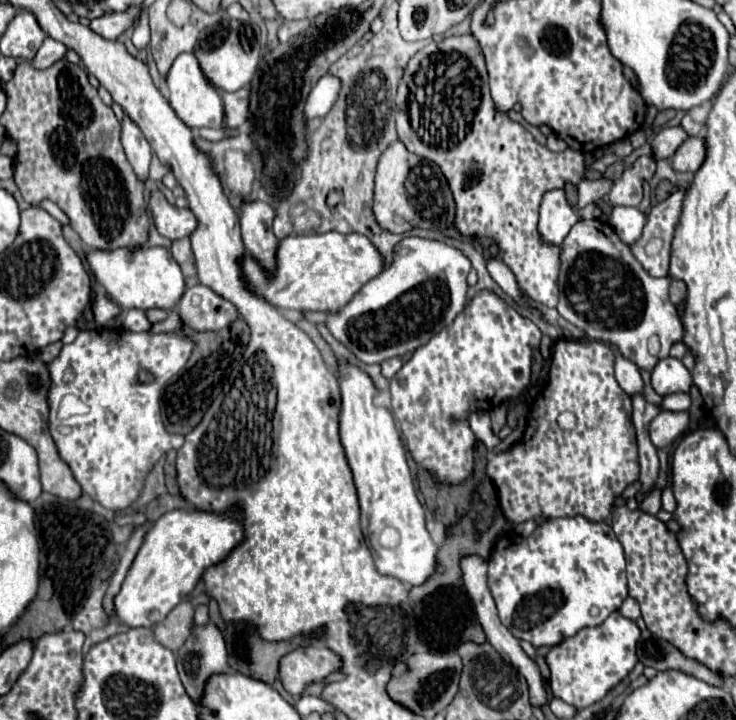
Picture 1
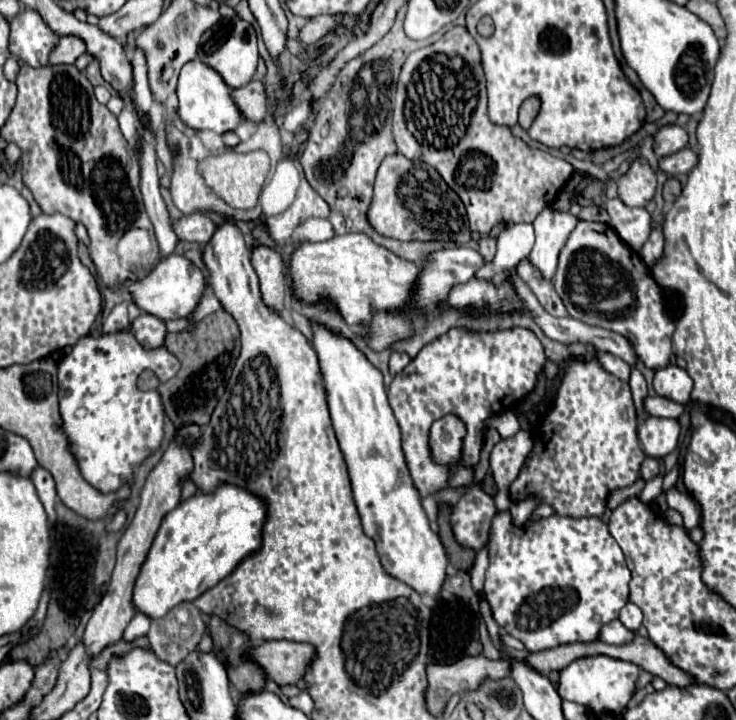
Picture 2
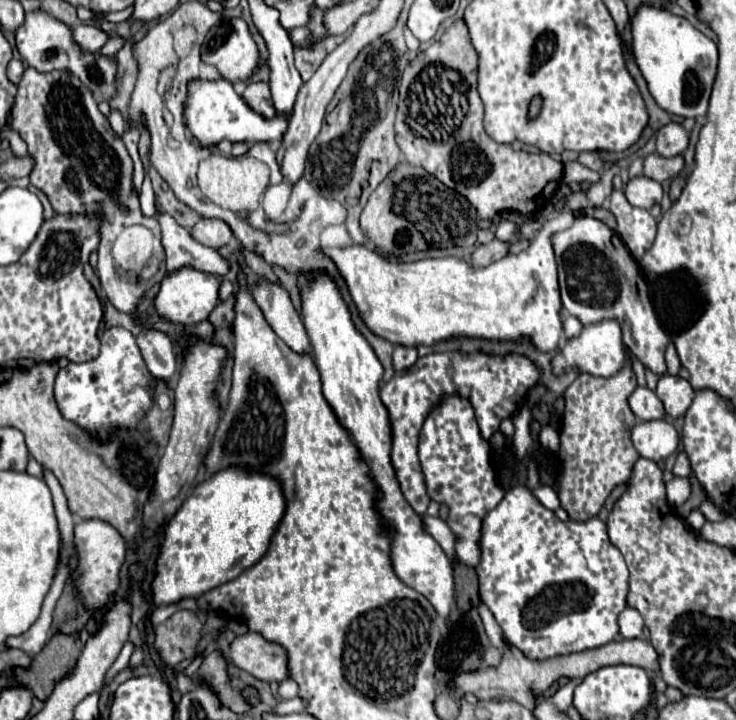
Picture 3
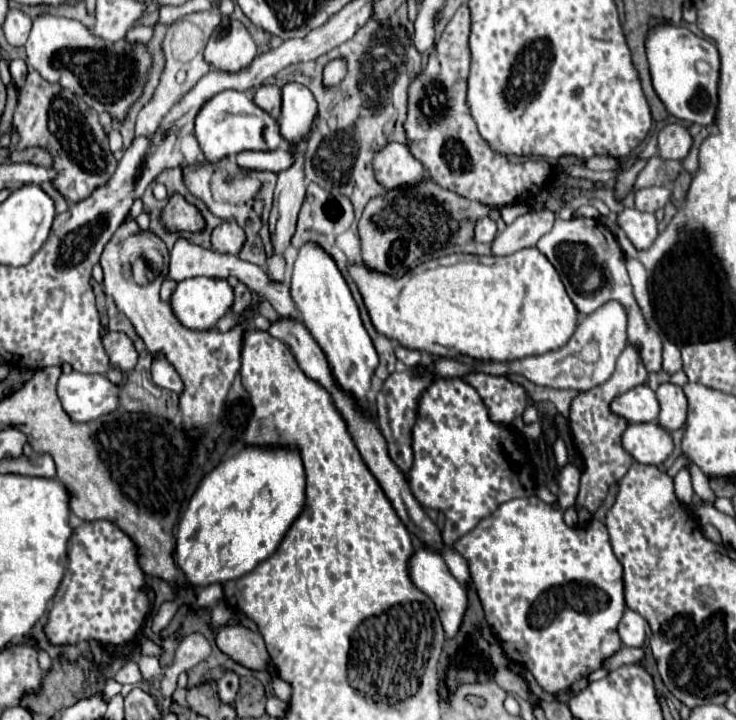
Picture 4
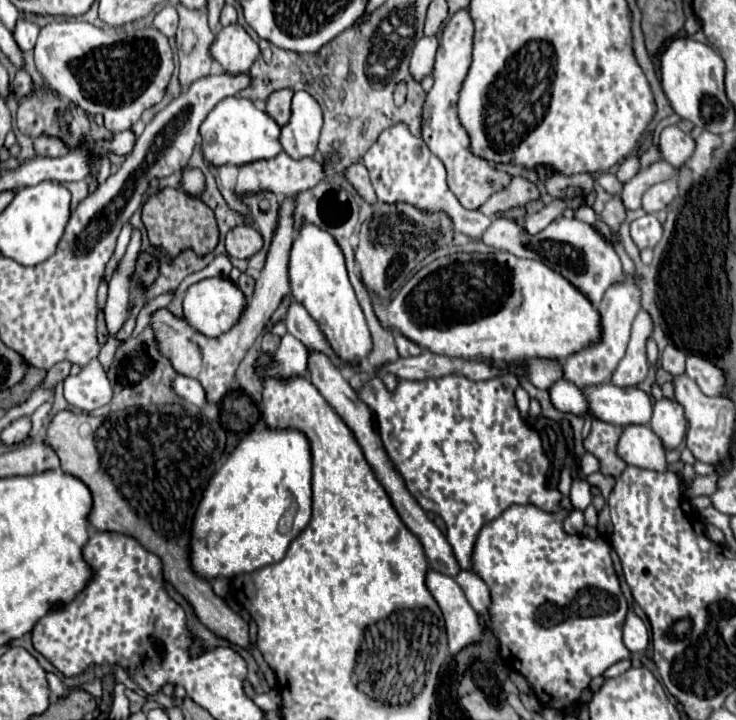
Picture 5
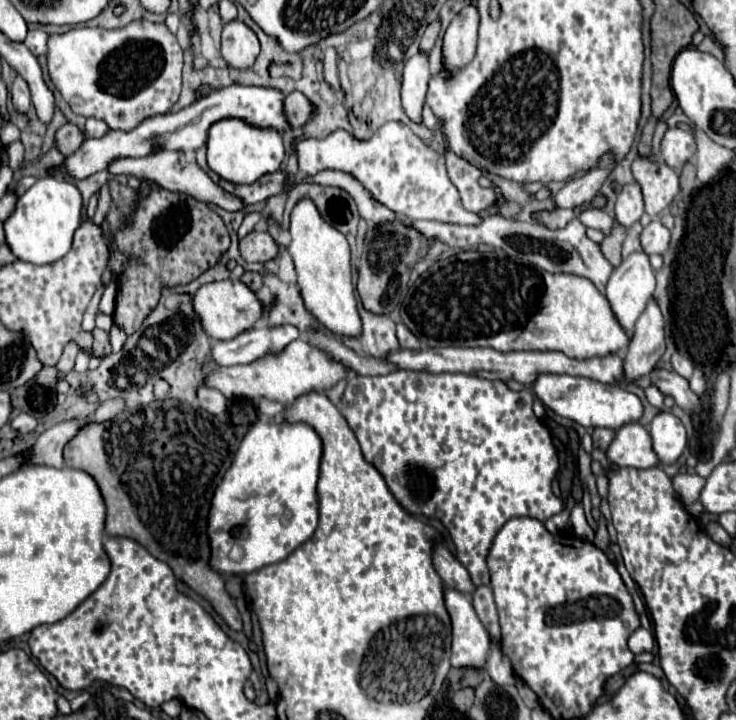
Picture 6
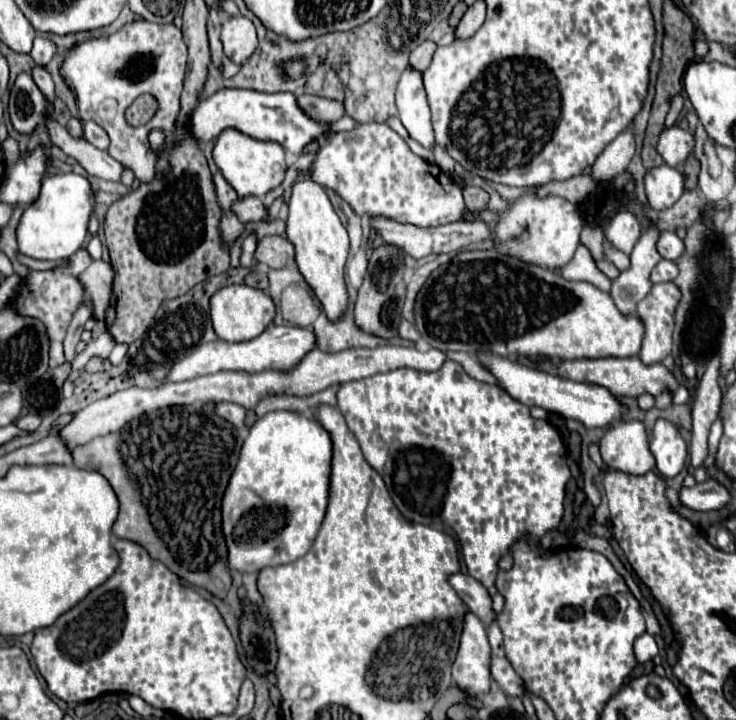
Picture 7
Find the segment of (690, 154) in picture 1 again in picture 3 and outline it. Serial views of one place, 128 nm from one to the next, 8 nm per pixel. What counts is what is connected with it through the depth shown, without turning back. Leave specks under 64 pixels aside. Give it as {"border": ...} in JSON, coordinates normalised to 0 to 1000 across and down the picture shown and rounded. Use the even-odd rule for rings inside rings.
{"border":[[[883,214],[878,217],[875,225],[875,244],[899,253],[908,247],[921,244],[921,239],[929,233],[929,219],[927,217],[916,217],[916,219],[899,219],[894,214]]]}

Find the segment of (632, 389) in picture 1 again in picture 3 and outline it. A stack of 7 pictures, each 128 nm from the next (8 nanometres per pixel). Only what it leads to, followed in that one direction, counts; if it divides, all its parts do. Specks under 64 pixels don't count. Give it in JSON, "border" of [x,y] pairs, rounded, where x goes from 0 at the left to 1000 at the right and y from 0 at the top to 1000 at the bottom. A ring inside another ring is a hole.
{"border":[[[821,444],[821,447],[813,447],[813,450],[793,453],[793,458],[785,469],[766,475],[761,492],[750,500],[750,508],[753,508],[755,519],[764,519],[774,511],[785,511],[785,517],[799,517],[799,519],[807,519],[807,522],[821,522],[821,525],[834,522],[848,508],[848,475],[845,475],[840,447]]]}

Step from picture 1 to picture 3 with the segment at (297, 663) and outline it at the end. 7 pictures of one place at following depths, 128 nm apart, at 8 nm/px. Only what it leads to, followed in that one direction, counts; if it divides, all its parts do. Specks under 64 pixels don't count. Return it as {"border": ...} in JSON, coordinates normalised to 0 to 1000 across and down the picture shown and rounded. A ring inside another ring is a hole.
{"border":[[[348,878],[318,886],[310,911],[326,931],[361,947],[383,947],[394,939],[389,903],[380,894],[359,889]]]}

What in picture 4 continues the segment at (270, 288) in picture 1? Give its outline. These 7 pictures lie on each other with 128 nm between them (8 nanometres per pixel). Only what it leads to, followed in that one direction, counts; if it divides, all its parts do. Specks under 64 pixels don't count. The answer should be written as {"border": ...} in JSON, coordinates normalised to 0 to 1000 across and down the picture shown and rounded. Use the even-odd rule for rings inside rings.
{"border":[[[712,344],[693,356],[611,353],[573,364],[549,383],[527,383],[497,367],[473,364],[473,378],[484,392],[508,456],[549,483],[576,486],[595,494],[636,492],[652,500],[704,500],[764,483],[783,458],[783,425],[772,414],[755,372],[731,344]]]}

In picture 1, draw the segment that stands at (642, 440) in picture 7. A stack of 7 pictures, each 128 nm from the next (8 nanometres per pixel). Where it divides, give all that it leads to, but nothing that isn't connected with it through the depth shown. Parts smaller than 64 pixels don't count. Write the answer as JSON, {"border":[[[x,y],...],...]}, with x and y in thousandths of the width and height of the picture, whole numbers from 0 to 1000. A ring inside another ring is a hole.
{"border":[[[897,572],[883,589],[883,608],[891,622],[910,619],[938,589],[935,572]]]}

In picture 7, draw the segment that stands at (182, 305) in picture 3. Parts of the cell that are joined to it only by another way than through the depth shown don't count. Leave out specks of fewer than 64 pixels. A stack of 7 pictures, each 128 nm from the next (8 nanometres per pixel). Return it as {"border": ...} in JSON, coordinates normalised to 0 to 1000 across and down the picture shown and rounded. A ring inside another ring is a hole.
{"border":[[[313,394],[299,400],[285,411],[285,442],[291,461],[299,472],[307,475],[334,475],[348,469],[361,458],[364,450],[372,447],[372,419],[364,408],[359,408],[351,400],[340,400],[334,394]]]}

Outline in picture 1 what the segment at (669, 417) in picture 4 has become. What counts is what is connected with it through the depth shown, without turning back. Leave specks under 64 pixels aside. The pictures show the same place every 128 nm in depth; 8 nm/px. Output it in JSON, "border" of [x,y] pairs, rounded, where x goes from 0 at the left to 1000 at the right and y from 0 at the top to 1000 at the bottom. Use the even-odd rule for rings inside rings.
{"border":[[[913,494],[894,500],[891,511],[886,514],[886,539],[897,550],[935,544],[938,536],[940,536],[940,522],[927,506],[927,500],[918,500]]]}

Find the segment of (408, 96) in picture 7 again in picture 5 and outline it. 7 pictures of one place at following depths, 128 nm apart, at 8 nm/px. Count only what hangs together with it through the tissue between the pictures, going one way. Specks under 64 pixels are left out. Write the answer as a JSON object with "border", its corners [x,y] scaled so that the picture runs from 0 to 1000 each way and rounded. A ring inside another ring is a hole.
{"border":[[[573,50],[565,64],[563,64],[563,72],[560,72],[560,83],[557,83],[557,100],[560,106],[571,114],[579,103],[587,100],[587,92],[590,92],[590,78],[592,78],[592,69],[595,69],[595,56],[592,50]]]}

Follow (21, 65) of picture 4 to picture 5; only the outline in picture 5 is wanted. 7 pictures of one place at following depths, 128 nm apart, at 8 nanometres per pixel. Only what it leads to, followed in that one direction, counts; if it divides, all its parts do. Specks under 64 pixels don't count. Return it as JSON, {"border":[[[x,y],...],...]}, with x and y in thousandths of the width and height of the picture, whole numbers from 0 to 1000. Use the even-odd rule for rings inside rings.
{"border":[[[27,94],[16,111],[16,119],[19,119],[19,128],[24,136],[35,133],[41,125],[43,125],[43,108],[38,106],[38,100],[33,94]]]}

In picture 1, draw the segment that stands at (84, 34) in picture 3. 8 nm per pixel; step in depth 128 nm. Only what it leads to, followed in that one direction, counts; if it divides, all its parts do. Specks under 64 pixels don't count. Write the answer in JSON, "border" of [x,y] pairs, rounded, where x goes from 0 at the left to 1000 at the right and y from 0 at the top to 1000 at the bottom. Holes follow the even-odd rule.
{"border":[[[60,53],[60,61],[52,67],[49,78],[43,81],[43,92],[52,94],[52,97],[60,97],[60,94],[68,94],[73,86],[84,83],[87,75],[90,75],[90,64],[79,56],[71,56],[71,53]]]}

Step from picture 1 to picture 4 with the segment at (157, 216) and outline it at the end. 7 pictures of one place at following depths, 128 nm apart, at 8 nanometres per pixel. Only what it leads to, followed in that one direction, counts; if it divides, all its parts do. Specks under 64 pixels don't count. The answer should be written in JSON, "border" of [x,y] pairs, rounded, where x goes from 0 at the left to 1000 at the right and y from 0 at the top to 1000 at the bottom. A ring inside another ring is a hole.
{"border":[[[302,308],[285,325],[288,344],[293,350],[304,350],[304,353],[323,353],[332,333],[334,333],[332,319],[321,308]]]}

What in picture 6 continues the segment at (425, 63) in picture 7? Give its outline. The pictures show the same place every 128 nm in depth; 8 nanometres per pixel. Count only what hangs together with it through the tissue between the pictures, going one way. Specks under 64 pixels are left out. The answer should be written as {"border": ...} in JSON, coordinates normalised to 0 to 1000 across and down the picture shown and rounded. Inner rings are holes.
{"border":[[[590,28],[590,31],[579,39],[579,44],[576,44],[573,58],[571,58],[571,67],[573,67],[573,69],[587,69],[587,67],[590,67],[590,58],[592,58],[592,53],[595,53],[595,44],[598,44],[598,28]]]}

